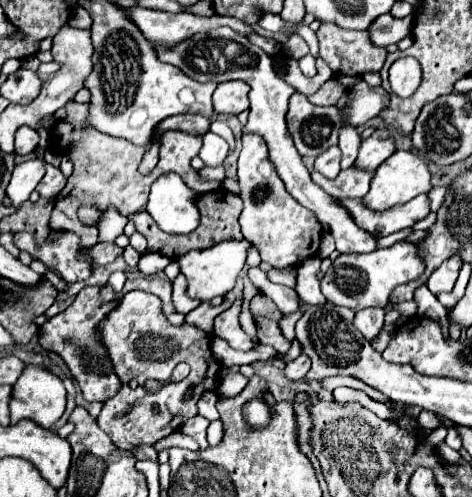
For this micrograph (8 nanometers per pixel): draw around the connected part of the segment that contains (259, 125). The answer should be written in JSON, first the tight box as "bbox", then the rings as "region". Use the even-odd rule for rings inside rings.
{"bbox":[156,28,378,252],"region":[[[216,28],[208,34],[196,34],[194,38],[188,38],[188,42],[182,42],[180,46],[174,46],[172,50],[158,46],[156,48],[162,62],[170,62],[178,66],[186,76],[192,76],[192,80],[198,82],[224,82],[224,80],[244,80],[250,84],[250,118],[244,126],[244,133],[260,134],[268,144],[270,160],[274,162],[282,182],[286,184],[286,190],[308,210],[316,214],[316,218],[324,224],[328,224],[330,234],[336,240],[338,252],[374,252],[378,248],[378,236],[370,234],[368,230],[360,228],[350,212],[340,206],[336,198],[326,194],[320,186],[316,186],[310,180],[310,172],[304,166],[286,126],[286,112],[288,112],[288,98],[296,92],[290,84],[286,84],[274,70],[272,58],[260,50],[258,46],[250,44],[246,36],[236,34],[230,28]]]}

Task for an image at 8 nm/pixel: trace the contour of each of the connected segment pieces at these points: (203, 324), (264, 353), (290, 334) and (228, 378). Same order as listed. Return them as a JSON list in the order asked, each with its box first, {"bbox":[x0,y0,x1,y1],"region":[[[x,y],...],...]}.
[{"bbox":[188,297,231,336],"region":[[[223,297],[222,306],[210,306],[208,302],[202,302],[198,308],[194,308],[192,312],[188,312],[188,324],[196,326],[198,330],[202,330],[204,334],[212,336],[214,332],[214,318],[229,308],[231,304]]]},{"bbox":[212,336,276,367],"region":[[[215,336],[212,340],[212,352],[214,357],[227,367],[242,366],[252,363],[252,360],[268,360],[272,354],[276,354],[276,350],[272,346],[260,346],[258,350],[236,351],[232,349],[228,343]]]},{"bbox":[280,302,304,340],"region":[[[300,302],[300,310],[296,312],[296,314],[288,314],[288,316],[284,316],[282,318],[282,322],[280,322],[280,328],[284,330],[284,336],[288,338],[288,340],[294,340],[294,326],[296,326],[296,322],[298,322],[298,318],[300,318],[300,314],[304,312],[304,302]]]},{"bbox":[217,372,249,398],"region":[[[240,372],[228,373],[219,385],[217,395],[219,398],[229,398],[238,395],[249,382]]]}]

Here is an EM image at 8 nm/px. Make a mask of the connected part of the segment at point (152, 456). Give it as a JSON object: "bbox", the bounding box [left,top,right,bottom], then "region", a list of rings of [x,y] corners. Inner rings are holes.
{"bbox":[134,444,158,460],"region":[[[146,444],[134,448],[134,456],[138,460],[158,460],[158,452],[152,446],[146,446]]]}

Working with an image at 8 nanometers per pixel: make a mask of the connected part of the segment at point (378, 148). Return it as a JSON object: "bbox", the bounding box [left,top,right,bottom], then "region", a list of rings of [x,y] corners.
{"bbox":[354,130,396,172],"region":[[[374,130],[372,136],[362,140],[354,166],[358,166],[360,170],[366,170],[366,172],[374,172],[388,156],[394,154],[394,150],[396,150],[394,140],[388,136],[388,132]]]}

